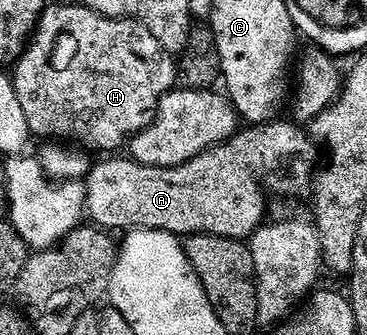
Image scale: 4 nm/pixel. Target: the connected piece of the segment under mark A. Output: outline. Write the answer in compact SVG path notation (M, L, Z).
M274 121L247 125L235 132L232 139L218 143L201 152L185 165L169 169L141 165L130 157L107 157L104 163L96 162L86 175L86 218L100 229L125 227L141 230L163 230L178 237L207 234L219 238L240 241L251 236L264 225L267 215L267 195L263 192L266 183L284 187L287 191L305 192L312 186L313 172L317 167L317 148L310 134L298 122Z

